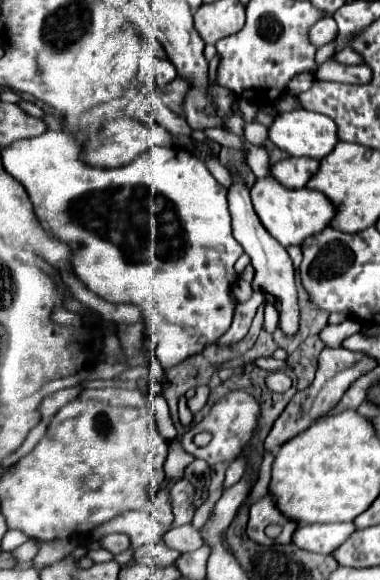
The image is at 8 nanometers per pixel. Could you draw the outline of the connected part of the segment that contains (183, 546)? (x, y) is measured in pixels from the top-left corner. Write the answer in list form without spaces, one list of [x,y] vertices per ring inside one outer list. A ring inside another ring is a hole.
[[[182,525],[182,527],[172,527],[168,533],[164,533],[162,543],[168,545],[168,549],[186,553],[198,549],[202,545],[202,539],[194,525]]]

